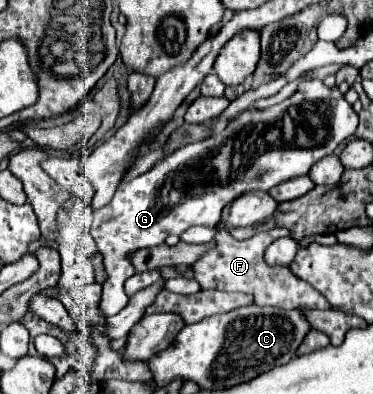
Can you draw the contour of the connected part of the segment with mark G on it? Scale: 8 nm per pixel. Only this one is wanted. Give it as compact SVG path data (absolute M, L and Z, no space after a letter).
M303 80L293 96L283 100L281 104L275 104L267 110L255 110L247 108L237 116L233 122L227 124L227 128L219 136L211 136L207 140L187 144L179 150L175 150L171 156L161 160L157 166L153 166L149 172L135 176L131 180L123 180L113 196L113 200L93 212L93 224L91 224L91 236L97 242L97 248L103 256L103 266L107 272L107 282L103 282L103 296L101 296L101 310L105 316L115 316L121 308L125 308L129 296L123 290L123 284L127 278L135 274L135 268L131 264L131 254L147 248L147 246L159 246L165 242L167 236L175 234L181 236L191 226L211 226L215 228L221 220L221 212L227 204L231 204L241 194L253 192L253 190L265 190L269 192L273 186L281 184L283 180L291 180L297 176L309 174L309 168L333 154L333 150L353 136L357 130L357 120L353 120L353 108L345 100L345 96L337 90L337 86L325 86L321 80Z

